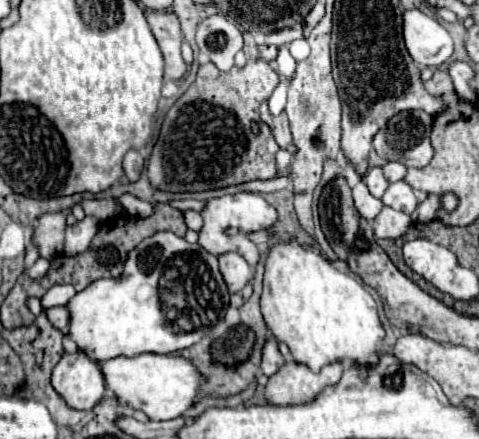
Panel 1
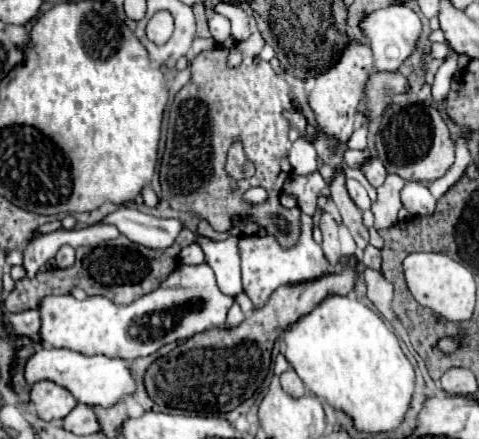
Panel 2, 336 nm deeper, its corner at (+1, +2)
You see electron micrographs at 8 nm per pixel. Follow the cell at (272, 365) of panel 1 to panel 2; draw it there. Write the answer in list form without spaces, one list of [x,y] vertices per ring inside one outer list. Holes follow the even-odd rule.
[[[289,368],[287,372],[281,374],[281,386],[283,386],[283,390],[287,394],[291,394],[295,398],[299,398],[299,396],[305,394],[305,386],[303,386],[303,382],[299,380],[299,376],[297,376],[297,372],[293,368]]]

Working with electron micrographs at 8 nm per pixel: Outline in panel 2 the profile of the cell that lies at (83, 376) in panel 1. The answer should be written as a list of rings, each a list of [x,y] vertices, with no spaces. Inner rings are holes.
[[[41,380],[31,386],[31,402],[43,420],[61,420],[77,406],[73,394],[51,380]]]

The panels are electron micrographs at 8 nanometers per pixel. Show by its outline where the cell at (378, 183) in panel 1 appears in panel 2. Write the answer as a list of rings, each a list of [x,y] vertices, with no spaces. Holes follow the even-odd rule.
[[[347,180],[347,190],[349,190],[349,196],[353,198],[353,202],[355,202],[361,210],[371,208],[371,198],[369,198],[369,194],[367,194],[367,190],[363,188],[361,182],[357,182],[357,180]]]

